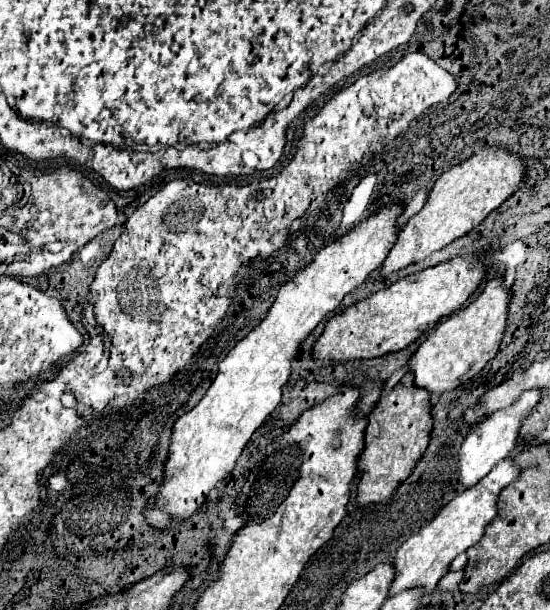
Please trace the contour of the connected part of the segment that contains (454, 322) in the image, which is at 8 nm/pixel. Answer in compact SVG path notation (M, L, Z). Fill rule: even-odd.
M500 277L488 279L482 295L470 305L444 319L428 339L412 353L406 369L414 377L414 385L428 389L432 395L444 395L470 381L496 353L506 327L508 295Z

